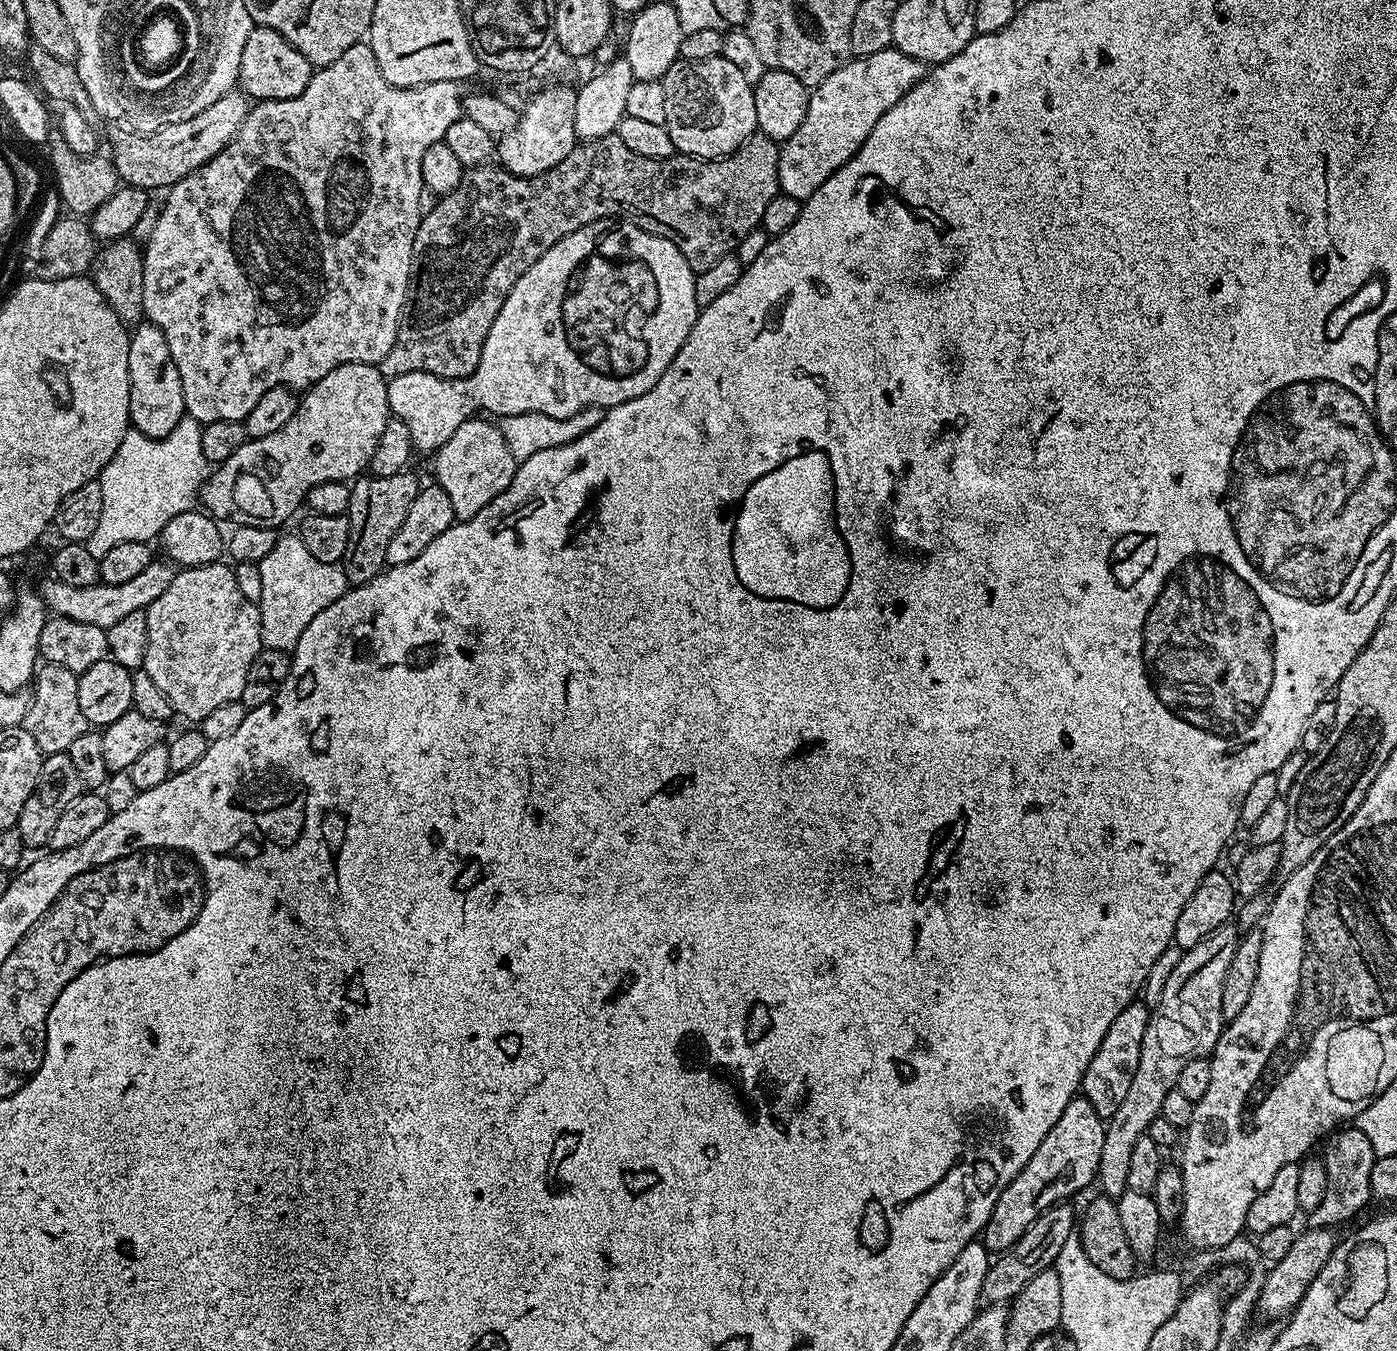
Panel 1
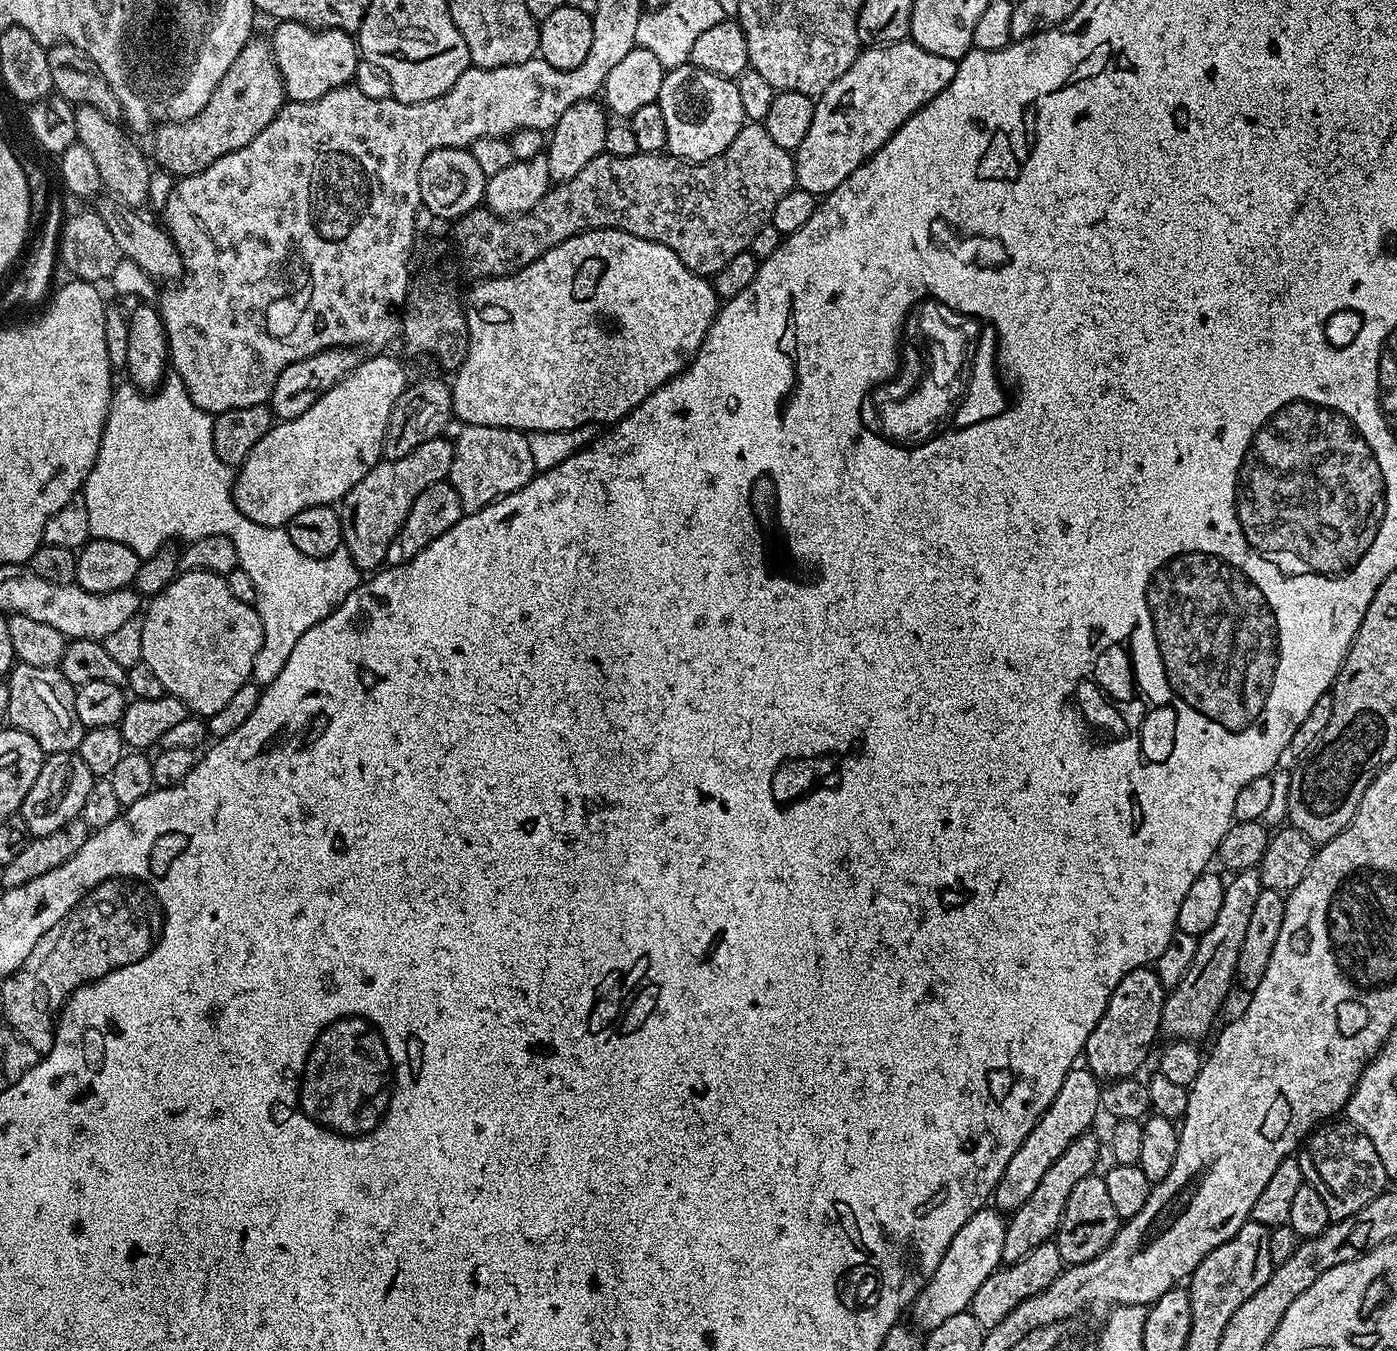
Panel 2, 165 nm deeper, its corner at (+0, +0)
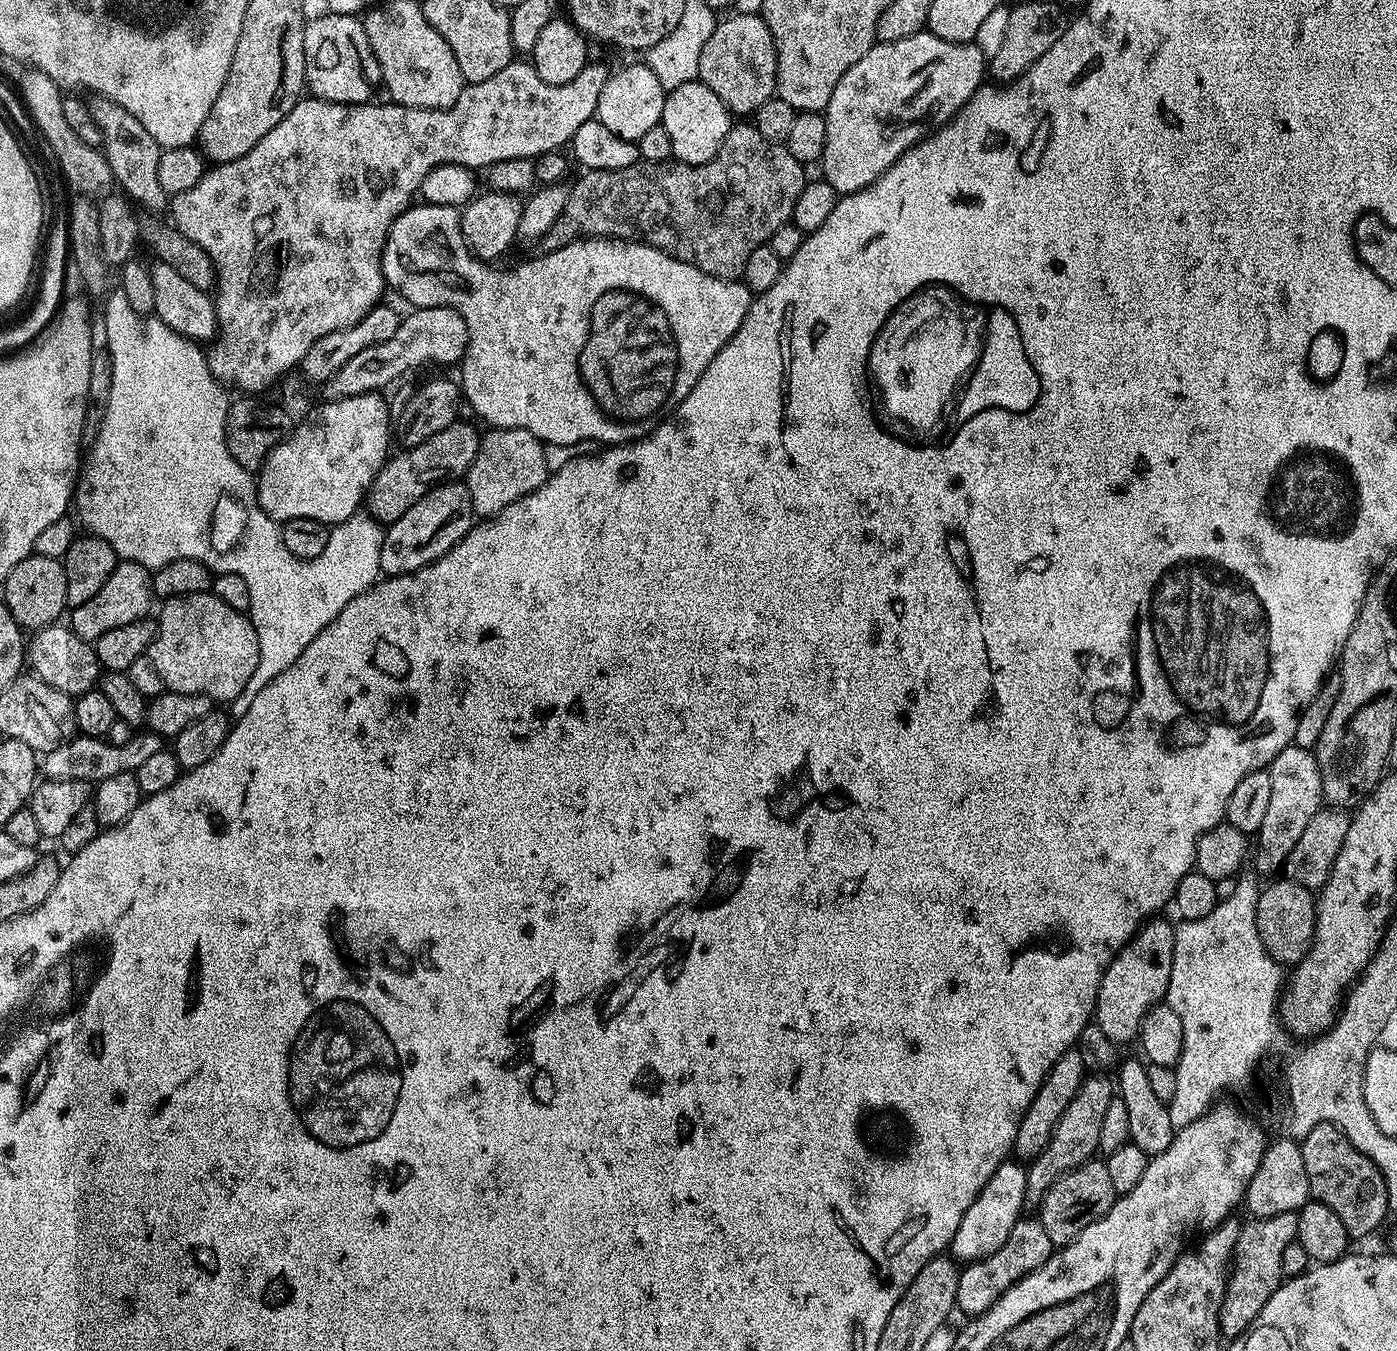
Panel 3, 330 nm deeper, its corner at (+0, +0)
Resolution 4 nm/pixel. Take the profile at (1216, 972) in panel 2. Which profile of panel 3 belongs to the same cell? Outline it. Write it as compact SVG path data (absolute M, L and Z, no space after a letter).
M1294 742L1283 748L1266 770L1270 774L1270 803L1262 826L1254 836L1254 851L1250 856L1250 864L1251 867L1256 867L1258 875L1272 878L1283 869L1290 850L1294 850L1298 838L1302 838L1310 818L1314 818L1314 814L1321 811L1324 791L1315 751L1300 748Z

